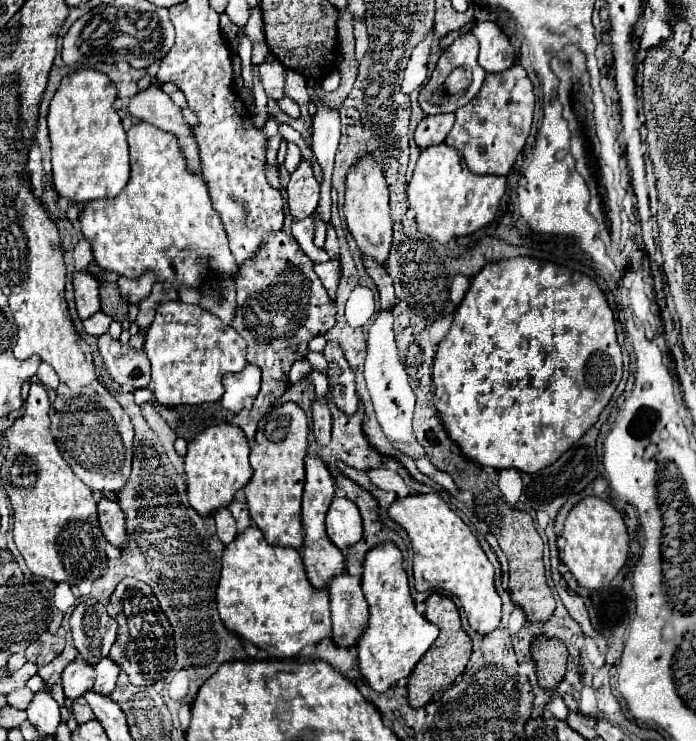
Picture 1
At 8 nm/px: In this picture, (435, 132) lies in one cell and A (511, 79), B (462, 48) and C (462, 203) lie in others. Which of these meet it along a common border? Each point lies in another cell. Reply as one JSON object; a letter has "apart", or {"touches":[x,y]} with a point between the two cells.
{"A":{"touches":[451,128]},"B":{"touches":[440,113]},"C":{"touches":[433,144]}}

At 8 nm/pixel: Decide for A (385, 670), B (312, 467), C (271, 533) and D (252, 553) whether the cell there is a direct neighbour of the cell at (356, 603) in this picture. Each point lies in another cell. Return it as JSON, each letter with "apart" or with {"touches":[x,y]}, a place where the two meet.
{"A":{"touches":[366,611]},"B":{"touches":[332,576]},"C":"apart","D":{"touches":[330,611]}}

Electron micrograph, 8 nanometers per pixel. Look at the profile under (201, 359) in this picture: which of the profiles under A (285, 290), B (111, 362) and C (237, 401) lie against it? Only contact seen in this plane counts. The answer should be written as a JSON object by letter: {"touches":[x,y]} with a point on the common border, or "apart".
{"A":{"touches":[243,340]},"B":{"touches":[150,365]},"C":{"touches":[224,374]}}

